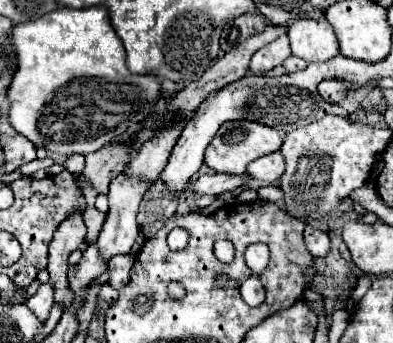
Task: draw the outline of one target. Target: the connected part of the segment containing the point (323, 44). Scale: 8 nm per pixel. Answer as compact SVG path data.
M301 18L289 26L291 52L307 62L323 62L339 56L339 42L333 26L325 18Z

